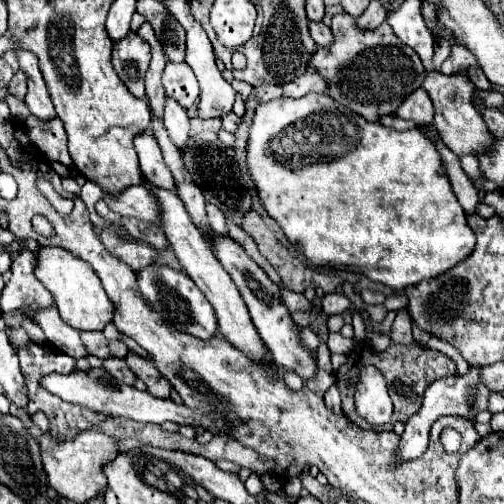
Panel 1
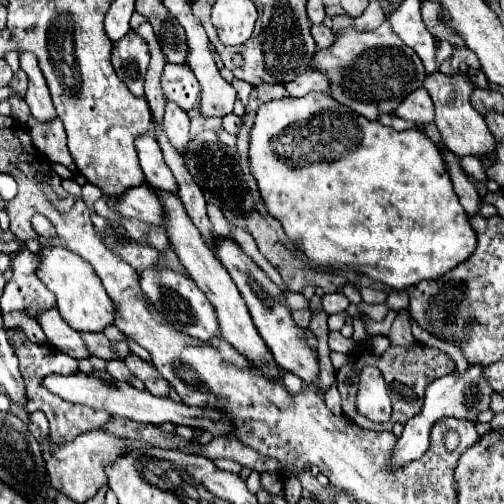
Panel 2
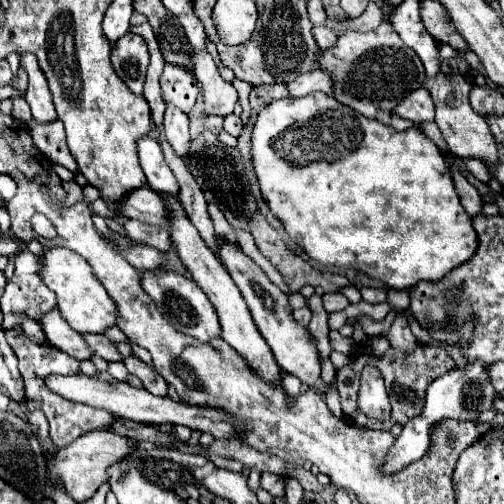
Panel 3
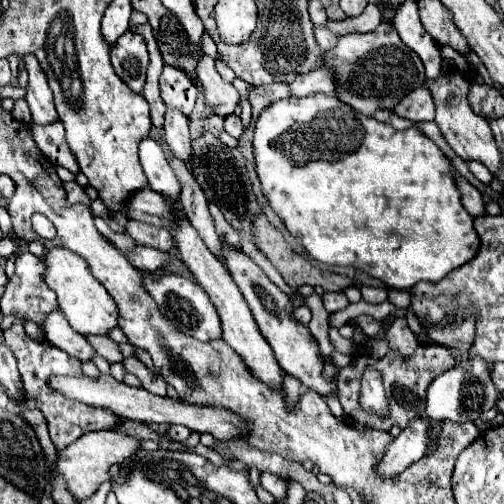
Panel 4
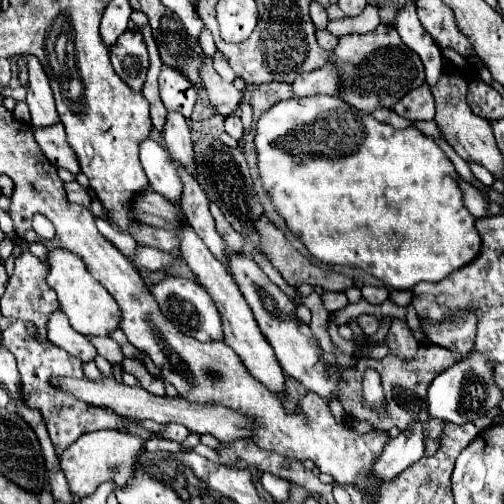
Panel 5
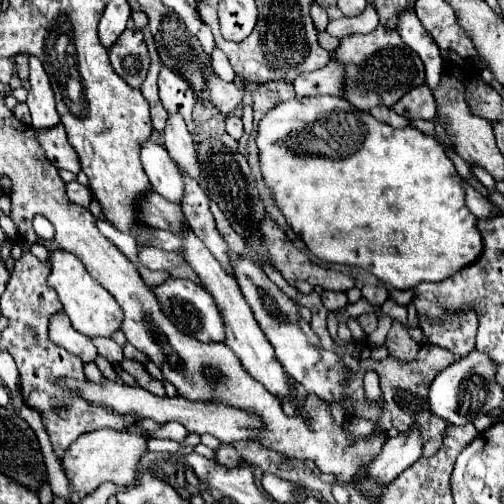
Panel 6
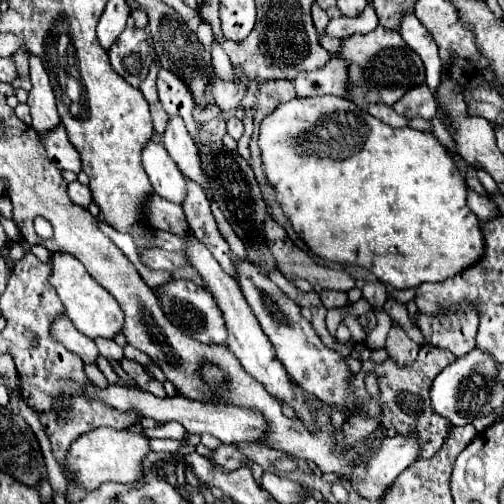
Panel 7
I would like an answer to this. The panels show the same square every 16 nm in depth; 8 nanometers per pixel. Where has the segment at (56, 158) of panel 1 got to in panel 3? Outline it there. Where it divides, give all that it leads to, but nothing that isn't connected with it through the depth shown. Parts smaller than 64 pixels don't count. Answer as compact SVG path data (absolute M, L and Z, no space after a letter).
M30 120L28 128L32 132L32 138L34 138L34 144L38 146L38 150L52 164L60 164L60 166L68 168L74 174L78 172L76 160L72 160L72 154L68 152L66 134L64 134L64 126L62 126L60 120L54 120L50 124L38 124L38 122Z

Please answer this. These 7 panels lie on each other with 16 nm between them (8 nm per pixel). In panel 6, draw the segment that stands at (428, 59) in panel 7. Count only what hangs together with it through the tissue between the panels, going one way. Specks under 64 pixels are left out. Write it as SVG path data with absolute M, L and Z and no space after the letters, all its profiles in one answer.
M412 10L412 12L406 12L404 18L400 18L398 34L422 58L422 62L426 66L426 84L430 86L430 90L434 90L438 86L440 74L442 74L440 52L438 52L436 42L430 36L430 32L420 24L420 20L414 14L416 12Z

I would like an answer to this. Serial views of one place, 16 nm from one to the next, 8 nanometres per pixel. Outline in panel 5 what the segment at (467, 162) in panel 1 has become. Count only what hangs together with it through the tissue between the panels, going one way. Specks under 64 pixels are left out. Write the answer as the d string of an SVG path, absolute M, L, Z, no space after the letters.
M470 164L470 170L472 170L472 174L474 174L486 188L492 188L492 186L494 186L494 178L492 178L492 174L490 174L486 168L482 168L482 166L478 166L478 164Z

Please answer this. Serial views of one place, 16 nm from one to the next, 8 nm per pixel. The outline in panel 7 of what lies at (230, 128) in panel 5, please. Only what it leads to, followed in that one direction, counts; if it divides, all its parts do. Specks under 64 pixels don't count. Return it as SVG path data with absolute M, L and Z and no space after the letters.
M232 116L226 126L228 126L228 134L230 134L234 140L240 140L240 138L242 138L242 134L244 134L244 124L242 124L240 118Z

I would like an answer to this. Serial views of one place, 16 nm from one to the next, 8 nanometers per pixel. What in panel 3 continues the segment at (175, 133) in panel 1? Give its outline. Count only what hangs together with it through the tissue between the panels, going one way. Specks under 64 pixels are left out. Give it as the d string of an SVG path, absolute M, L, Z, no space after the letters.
M174 106L166 108L164 114L164 134L168 144L172 144L172 150L176 150L176 156L182 160L188 160L188 148L190 148L190 132L188 132L188 116L180 112Z

